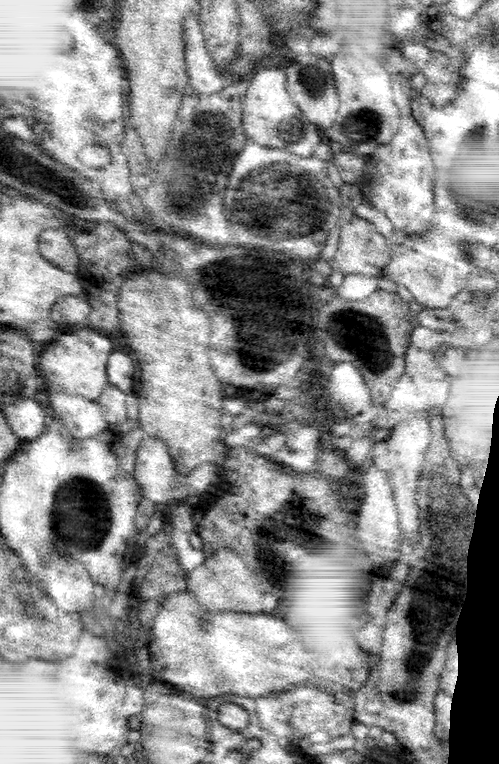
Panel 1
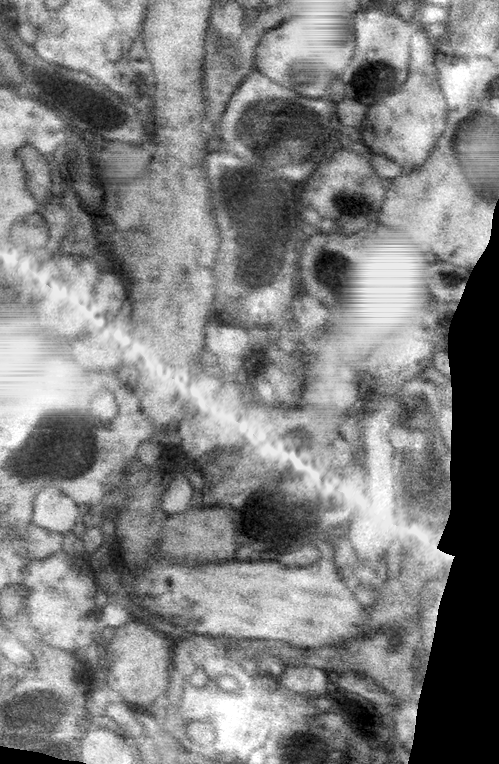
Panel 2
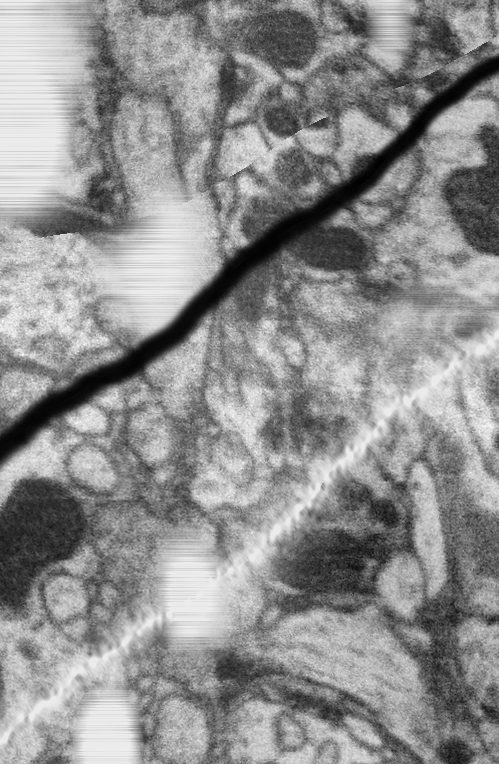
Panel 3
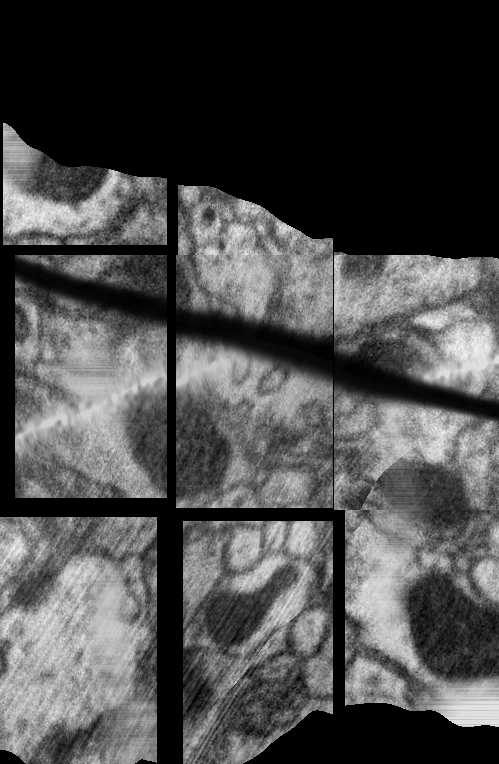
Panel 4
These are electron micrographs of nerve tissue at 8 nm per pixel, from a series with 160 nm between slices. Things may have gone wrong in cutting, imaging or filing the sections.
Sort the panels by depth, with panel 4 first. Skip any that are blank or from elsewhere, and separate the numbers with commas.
4, 3, 2, 1

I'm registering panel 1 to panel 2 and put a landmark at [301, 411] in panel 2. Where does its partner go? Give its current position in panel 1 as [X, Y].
[314, 468]

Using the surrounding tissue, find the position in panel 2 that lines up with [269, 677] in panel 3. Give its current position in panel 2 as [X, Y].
[224, 634]

